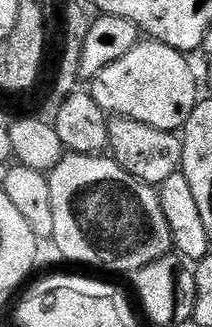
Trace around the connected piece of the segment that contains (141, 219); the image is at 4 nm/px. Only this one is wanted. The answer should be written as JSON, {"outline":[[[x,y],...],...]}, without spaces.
{"outline":[[[72,152],[63,155],[62,161],[48,175],[48,190],[52,193],[52,244],[58,247],[64,259],[74,264],[87,264],[90,268],[103,268],[106,272],[133,274],[148,266],[148,262],[171,255],[174,240],[170,237],[170,227],[166,225],[164,206],[158,197],[159,189],[128,174],[109,155],[89,156]]]}

